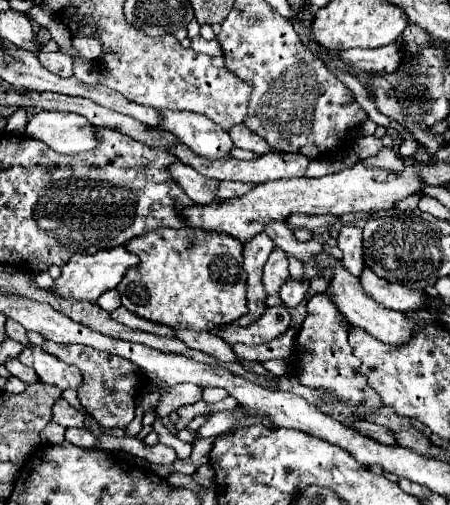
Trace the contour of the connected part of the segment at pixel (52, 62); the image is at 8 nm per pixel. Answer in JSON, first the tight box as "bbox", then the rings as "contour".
{"bbox":[37,52,71,76],"contour":[[[39,52],[37,60],[53,74],[59,76],[71,76],[71,58],[65,56],[63,52]]]}

